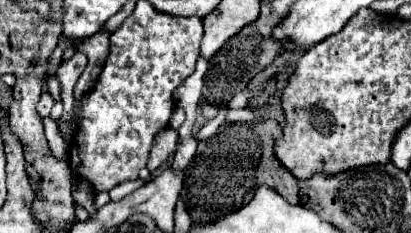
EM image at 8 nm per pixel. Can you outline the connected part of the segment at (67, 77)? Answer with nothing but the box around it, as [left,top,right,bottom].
[57,51,87,135]

